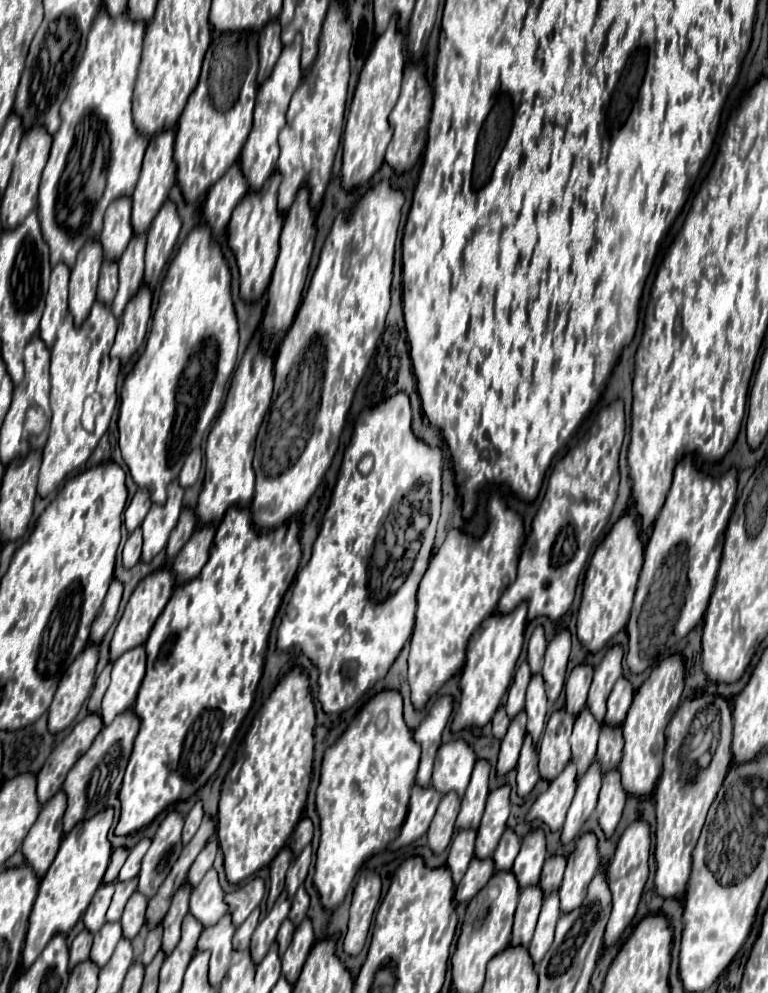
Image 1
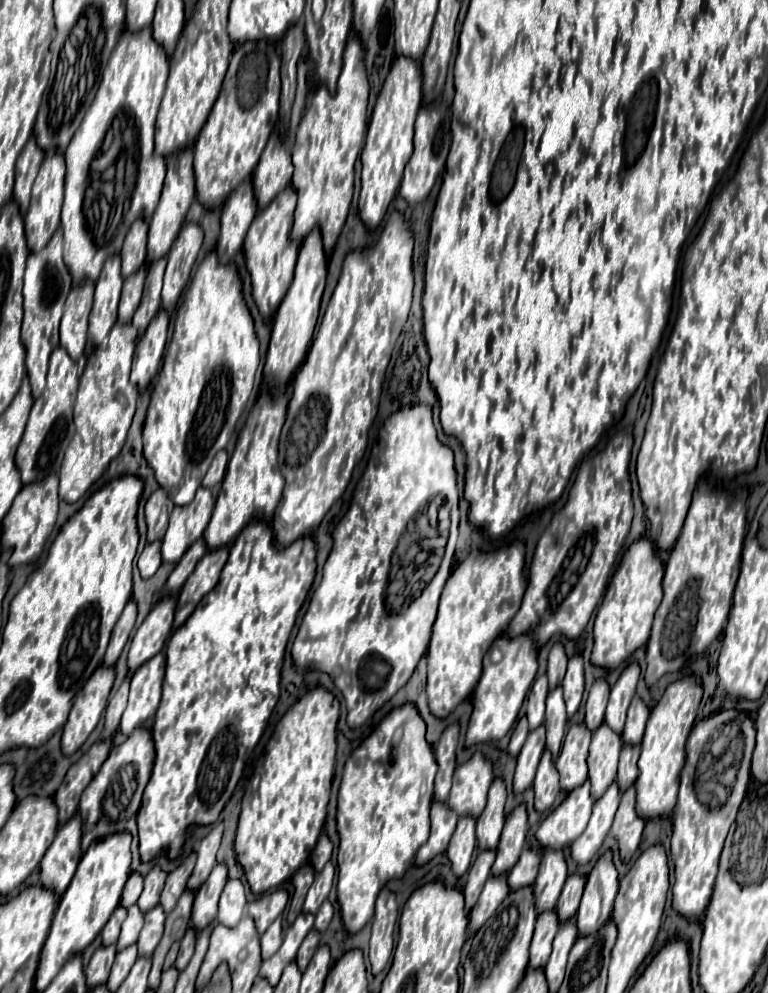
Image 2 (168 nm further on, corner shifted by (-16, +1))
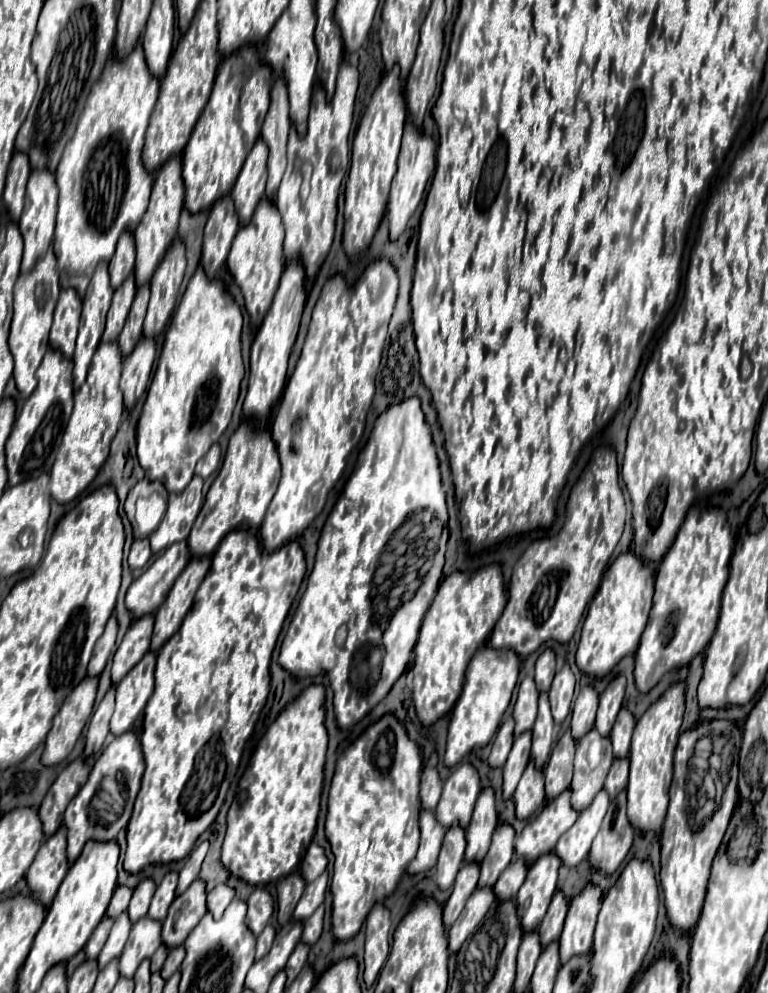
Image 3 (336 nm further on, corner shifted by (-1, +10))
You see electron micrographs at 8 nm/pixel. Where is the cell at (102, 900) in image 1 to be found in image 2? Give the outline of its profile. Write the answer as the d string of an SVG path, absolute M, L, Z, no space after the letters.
M120 905L116 907L116 913L112 913L112 917L108 919L108 925L104 925L102 929L102 943L104 945L110 945L110 943L116 943L118 941L118 935L120 935L120 925L126 917L126 909Z

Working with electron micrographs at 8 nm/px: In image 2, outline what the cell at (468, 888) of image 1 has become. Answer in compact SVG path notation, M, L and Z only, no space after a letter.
M492 875L480 897L478 897L478 903L472 907L472 911L468 913L470 917L470 933L474 933L476 929L480 929L480 925L484 925L484 921L488 921L488 917L492 917L492 913L498 909L500 901L510 893L510 887L506 883L506 875Z

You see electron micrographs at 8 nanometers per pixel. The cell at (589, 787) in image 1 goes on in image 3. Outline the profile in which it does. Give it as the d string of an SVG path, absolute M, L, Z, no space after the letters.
M601 790L595 796L593 804L589 808L585 808L585 812L579 814L573 828L569 828L569 832L565 832L565 836L561 836L561 840L557 842L555 854L561 858L561 862L565 866L573 868L581 860L587 858L591 842L601 828L607 808L609 808L609 794L605 790Z

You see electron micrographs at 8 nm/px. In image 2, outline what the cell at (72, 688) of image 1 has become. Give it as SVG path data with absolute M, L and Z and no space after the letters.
M100 665L92 673L92 677L84 683L84 687L76 693L70 717L62 733L64 755L72 755L74 751L78 751L78 747L94 731L102 711L106 709L112 683L114 683L114 667Z

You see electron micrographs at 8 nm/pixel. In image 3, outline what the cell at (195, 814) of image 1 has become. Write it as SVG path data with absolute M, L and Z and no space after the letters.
M199 842L199 844L195 846L195 850L189 854L183 870L179 872L179 884L177 884L177 892L175 892L177 896L183 894L183 892L191 886L191 882L199 876L201 862L203 862L203 858L205 858L205 854L207 854L207 848L209 848L207 842Z

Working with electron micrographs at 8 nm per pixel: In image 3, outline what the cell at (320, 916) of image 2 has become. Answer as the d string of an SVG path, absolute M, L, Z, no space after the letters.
M323 906L303 924L303 936L301 936L303 944L313 946L319 940L321 932L323 932Z

